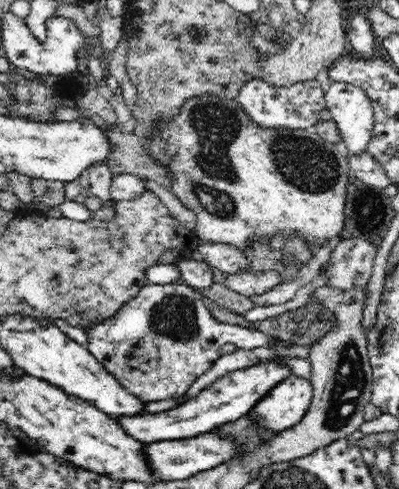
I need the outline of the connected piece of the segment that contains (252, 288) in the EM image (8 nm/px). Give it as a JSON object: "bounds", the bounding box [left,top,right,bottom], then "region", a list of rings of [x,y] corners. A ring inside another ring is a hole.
{"bounds":[225,269,284,297],"region":[[[244,269],[233,275],[226,274],[225,277],[225,287],[248,297],[254,294],[263,294],[284,283],[282,274],[273,270],[263,273]]]}

